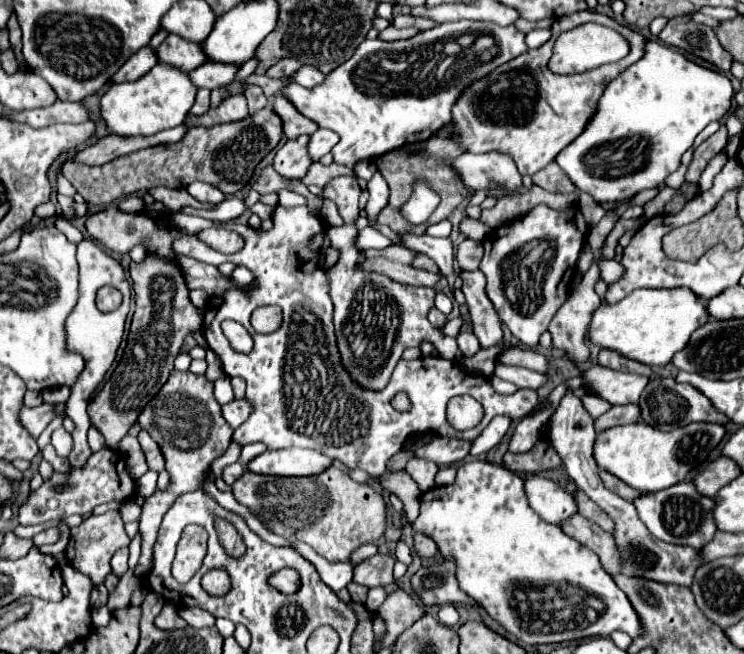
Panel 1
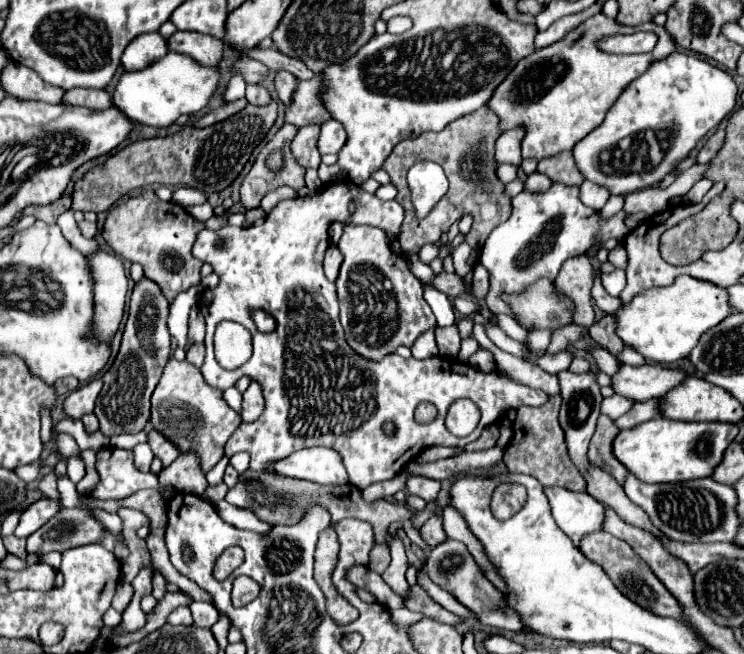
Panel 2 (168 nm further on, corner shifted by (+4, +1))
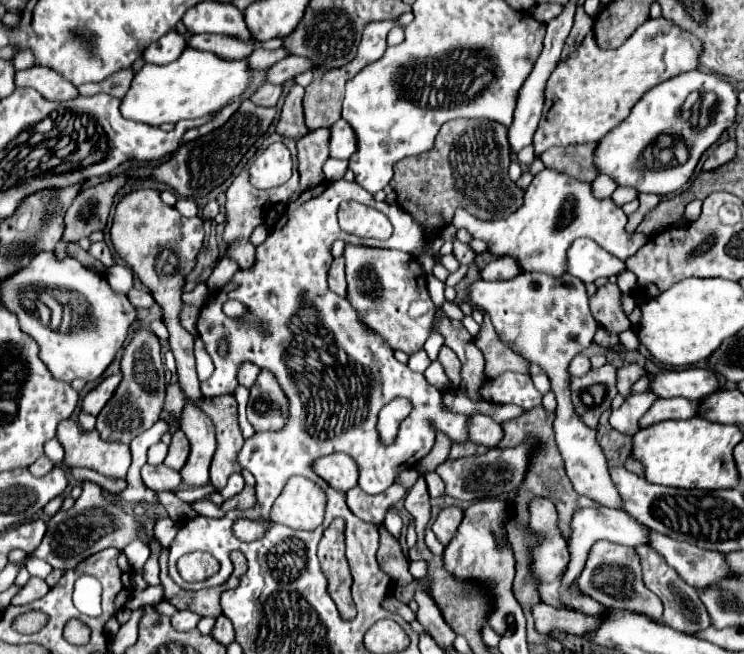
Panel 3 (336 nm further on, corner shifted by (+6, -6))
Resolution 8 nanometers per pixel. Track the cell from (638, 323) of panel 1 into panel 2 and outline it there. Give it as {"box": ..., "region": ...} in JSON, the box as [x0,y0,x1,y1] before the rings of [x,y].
{"box":[614,276,728,364],"region":[[[678,276],[672,286],[640,292],[640,296],[634,296],[632,302],[614,312],[616,334],[622,338],[622,342],[656,364],[670,364],[686,358],[700,336],[708,328],[722,322],[728,314],[728,292],[692,276]]]}

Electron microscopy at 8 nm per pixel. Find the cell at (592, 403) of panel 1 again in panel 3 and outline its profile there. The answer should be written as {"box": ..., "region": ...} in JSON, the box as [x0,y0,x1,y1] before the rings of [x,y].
{"box":[610,389,658,435],"region":[[[648,389],[644,393],[638,393],[638,395],[630,395],[624,405],[620,409],[614,409],[612,411],[612,417],[610,417],[610,425],[614,429],[618,429],[620,433],[626,433],[626,435],[634,435],[638,431],[638,421],[640,417],[652,407],[652,403],[656,401],[658,397],[654,397],[654,393]]]}

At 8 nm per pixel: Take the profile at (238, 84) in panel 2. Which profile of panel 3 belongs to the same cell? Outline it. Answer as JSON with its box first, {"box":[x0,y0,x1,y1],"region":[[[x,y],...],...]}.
{"box":[248,47,290,71],"region":[[[256,47],[254,53],[248,57],[248,63],[254,71],[260,71],[260,69],[268,69],[272,67],[274,63],[278,63],[280,59],[284,59],[286,55],[290,55],[284,47],[280,49],[274,49],[274,51],[268,51],[268,49],[262,49],[262,47]]]}

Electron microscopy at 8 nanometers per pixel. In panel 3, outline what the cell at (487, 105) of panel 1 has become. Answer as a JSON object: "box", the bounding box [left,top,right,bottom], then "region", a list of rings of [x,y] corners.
{"box":[534,17,700,155],"region":[[[664,17],[648,19],[624,45],[612,51],[598,49],[594,35],[588,33],[580,49],[572,53],[568,61],[558,63],[546,83],[544,113],[534,133],[536,155],[542,155],[554,145],[600,141],[602,135],[618,127],[618,123],[630,115],[630,109],[646,91],[674,75],[698,69],[700,53],[700,39]]]}

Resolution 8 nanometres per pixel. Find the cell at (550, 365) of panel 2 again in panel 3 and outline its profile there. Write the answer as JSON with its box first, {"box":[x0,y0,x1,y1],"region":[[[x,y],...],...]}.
{"box":[570,355,590,377],"region":[[[578,355],[578,357],[574,357],[572,359],[572,363],[570,363],[570,373],[574,375],[574,377],[582,377],[582,375],[586,375],[588,371],[590,371],[590,359],[586,357],[586,355]]]}

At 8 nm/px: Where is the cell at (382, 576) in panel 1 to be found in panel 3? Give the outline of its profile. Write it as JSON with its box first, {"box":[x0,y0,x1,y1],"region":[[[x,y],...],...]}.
{"box":[378,529,414,585],"region":[[[380,529],[380,549],[378,549],[378,563],[384,573],[392,577],[396,585],[408,585],[414,577],[408,571],[408,559],[402,553],[398,539],[388,533],[388,529]]]}

